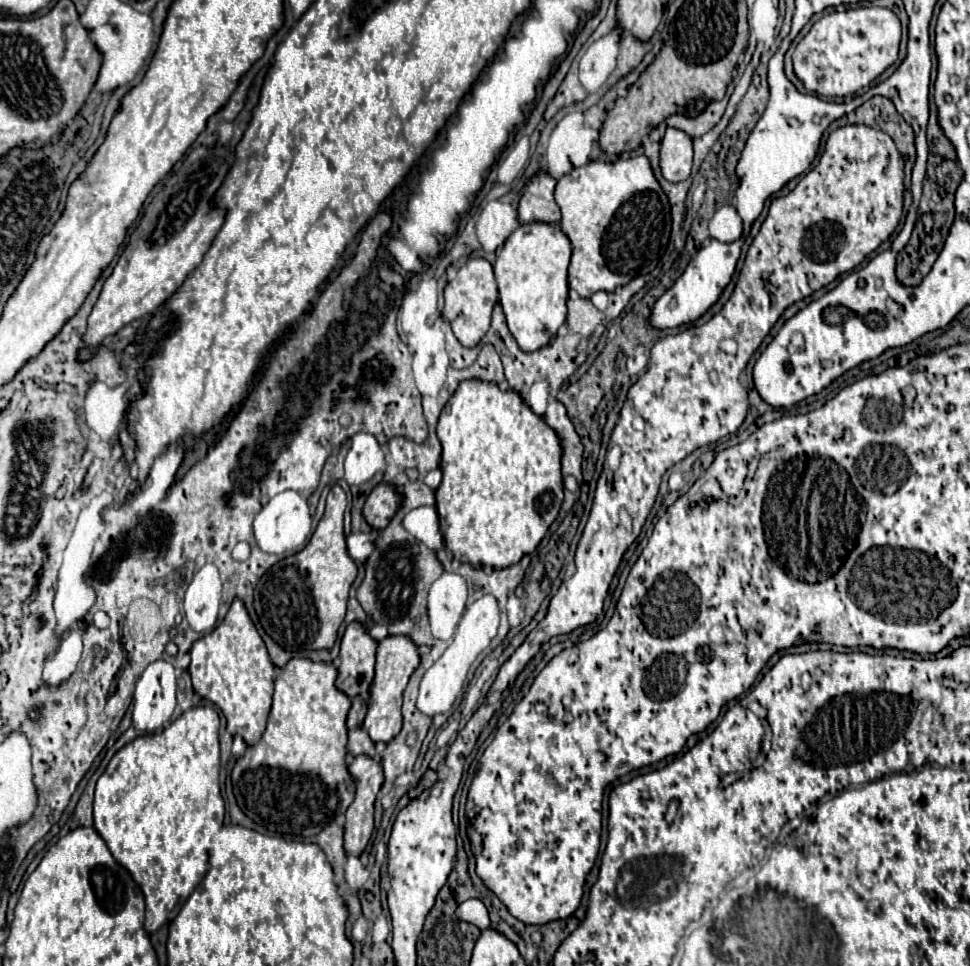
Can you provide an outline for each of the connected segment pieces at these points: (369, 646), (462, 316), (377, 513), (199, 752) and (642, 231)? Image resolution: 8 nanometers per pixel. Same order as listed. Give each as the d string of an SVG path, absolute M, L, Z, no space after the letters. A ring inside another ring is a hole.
M350 622L340 644L340 666L336 686L350 698L370 690L374 680L378 642L364 624Z
M470 258L458 270L456 278L448 282L448 286L444 290L444 298L446 298L446 306L442 310L442 316L452 324L456 338L464 346L476 346L482 340L482 336L486 334L486 330L490 328L492 308L498 302L498 286L494 280L492 264L484 258Z
M380 482L370 492L370 496L364 504L364 516L374 530L384 530L390 524L396 510L402 506L402 502L404 502L404 496L400 492L396 492L396 488L392 488L392 484Z
M194 706L186 710L180 718L176 718L168 728L154 734L136 736L132 742L128 742L124 748L120 748L114 758L110 760L106 772L98 778L96 794L94 794L94 828L104 838L106 846L110 848L112 856L132 874L136 884L142 888L146 898L146 922L144 928L148 932L156 932L162 924L168 924L176 918L176 912L184 906L184 900L194 892L194 888L204 880L208 872L208 848L212 844L212 836L222 828L224 824L224 800L220 794L220 742L218 742L218 730L220 730L220 716L212 706Z
M644 154L628 160L606 162L606 164L590 162L586 166L574 168L570 174L558 180L554 196L562 210L560 226L574 246L572 262L568 268L568 282L570 288L574 288L582 298L590 298L598 290L614 292L616 288L628 284L636 276L648 274L658 266L670 242L672 210L668 196L658 184L650 160Z

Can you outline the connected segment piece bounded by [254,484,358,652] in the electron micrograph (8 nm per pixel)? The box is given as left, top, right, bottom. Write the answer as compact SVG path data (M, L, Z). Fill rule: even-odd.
M334 484L326 500L326 512L318 522L310 542L294 556L274 564L256 586L254 606L260 622L284 650L298 652L332 648L338 638L338 628L346 616L348 592L358 576L358 566L348 556L344 510L346 492Z

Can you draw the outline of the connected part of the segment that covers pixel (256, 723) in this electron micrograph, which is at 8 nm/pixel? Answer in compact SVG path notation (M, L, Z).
M234 598L226 618L212 632L206 632L192 644L190 656L192 662L188 666L188 672L192 676L194 690L224 712L228 720L226 728L230 734L242 736L246 744L256 744L264 734L272 708L274 664L240 598Z

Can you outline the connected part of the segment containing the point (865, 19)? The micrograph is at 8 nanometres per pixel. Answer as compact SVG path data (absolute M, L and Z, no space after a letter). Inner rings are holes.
M864 6L864 8L836 10L836 12L822 16L818 22L814 22L812 30L796 46L794 58L792 58L794 72L804 82L806 90L810 92L816 92L820 96L850 96L866 88L872 80L876 80L888 66L892 66L898 60L900 38L902 38L900 18L888 8Z

